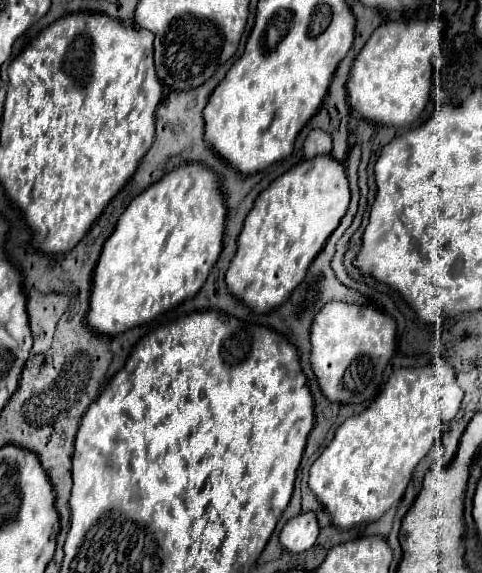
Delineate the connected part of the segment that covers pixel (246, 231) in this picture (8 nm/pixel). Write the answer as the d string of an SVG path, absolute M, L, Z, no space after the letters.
M330 155L306 159L274 179L254 201L252 211L244 219L238 237L238 253L234 255L226 285L232 295L242 299L254 313L270 311L290 299L290 293L302 283L314 257L330 233L338 227L350 203L346 169Z

